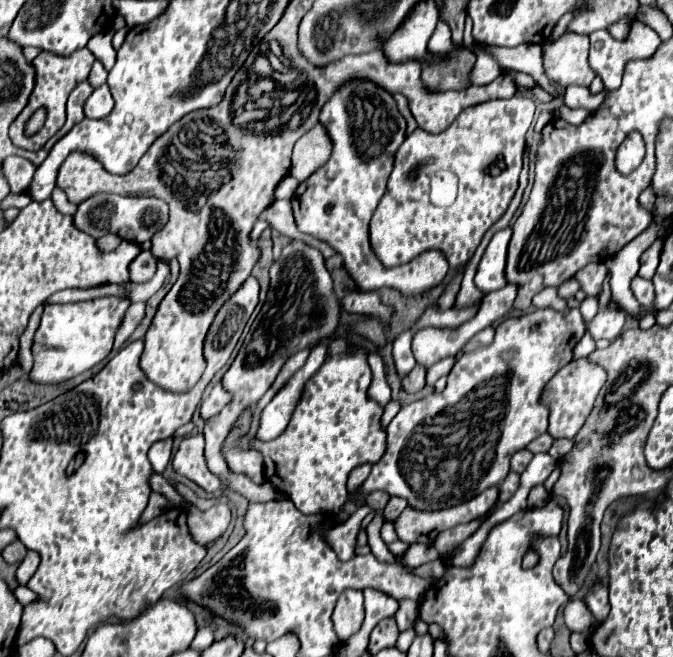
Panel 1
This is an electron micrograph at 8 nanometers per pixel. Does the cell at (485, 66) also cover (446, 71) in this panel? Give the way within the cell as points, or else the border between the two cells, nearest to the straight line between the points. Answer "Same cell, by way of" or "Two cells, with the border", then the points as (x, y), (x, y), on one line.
Two cells, with the border (467, 49), (476, 54), (477, 56), (477, 62), (474, 64), (474, 67), (470, 70), (470, 73), (467, 77), (469, 85)

